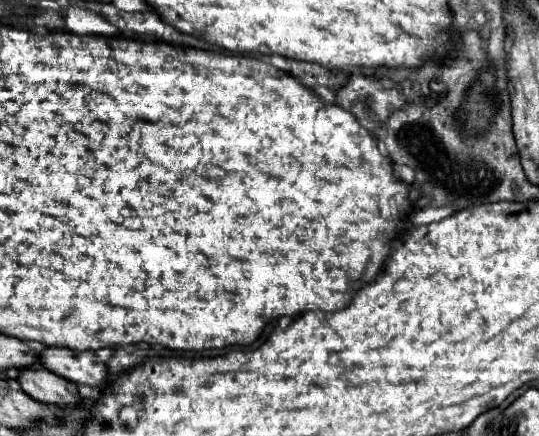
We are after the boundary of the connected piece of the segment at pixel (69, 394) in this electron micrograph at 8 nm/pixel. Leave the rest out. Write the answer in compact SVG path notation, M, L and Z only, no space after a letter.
M24 367L18 371L16 381L24 393L28 393L32 399L38 399L42 403L54 403L54 405L76 405L78 403L76 383L48 369Z

